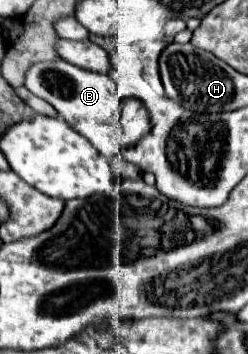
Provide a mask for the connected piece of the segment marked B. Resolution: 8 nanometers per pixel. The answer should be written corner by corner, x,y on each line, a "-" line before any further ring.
60,59
50,63
36,63
34,67
30,67
30,71
26,73
26,89
56,107
66,123
74,131
84,135
98,149
98,153
108,159
118,155
122,147
134,147
134,143
138,143
150,131
150,115
146,113
146,107
140,99
124,99
120,111
118,89
112,83
110,75
92,73

